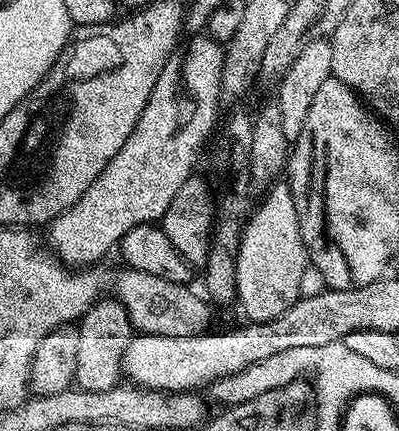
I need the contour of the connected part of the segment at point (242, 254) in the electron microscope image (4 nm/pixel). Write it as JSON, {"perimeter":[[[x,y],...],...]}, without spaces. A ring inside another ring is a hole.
{"perimeter":[[[275,181],[266,188],[263,200],[259,203],[259,208],[252,210],[248,214],[245,222],[243,223],[243,232],[241,233],[241,241],[239,242],[239,248],[235,254],[235,260],[237,261],[237,289],[235,294],[237,296],[237,307],[247,314],[246,318],[252,323],[260,323],[261,321],[269,321],[273,317],[281,317],[281,313],[285,313],[285,309],[289,309],[289,305],[293,305],[301,298],[301,276],[305,273],[305,269],[308,267],[307,262],[307,250],[305,245],[301,241],[301,229],[297,225],[297,209],[293,209],[293,195],[289,193],[286,182]]]}

